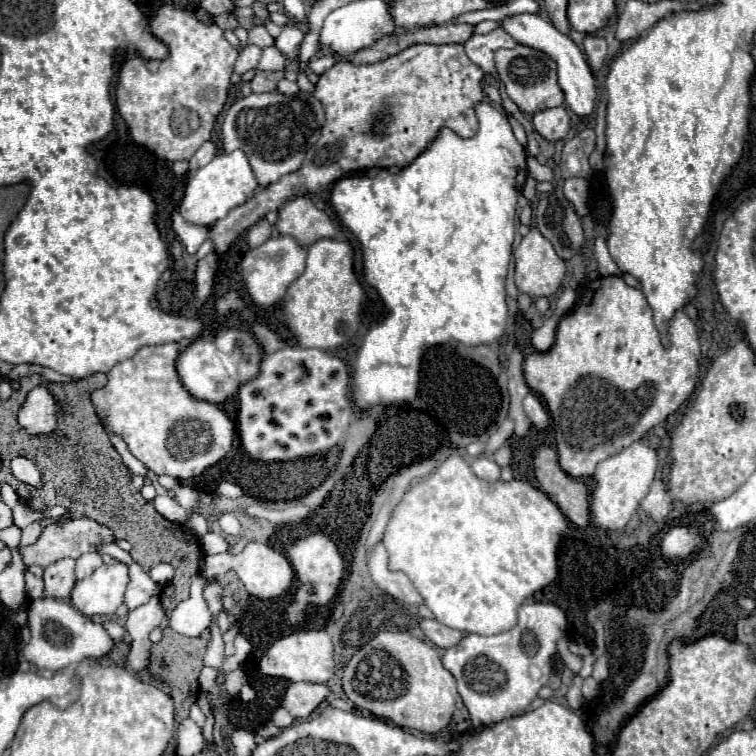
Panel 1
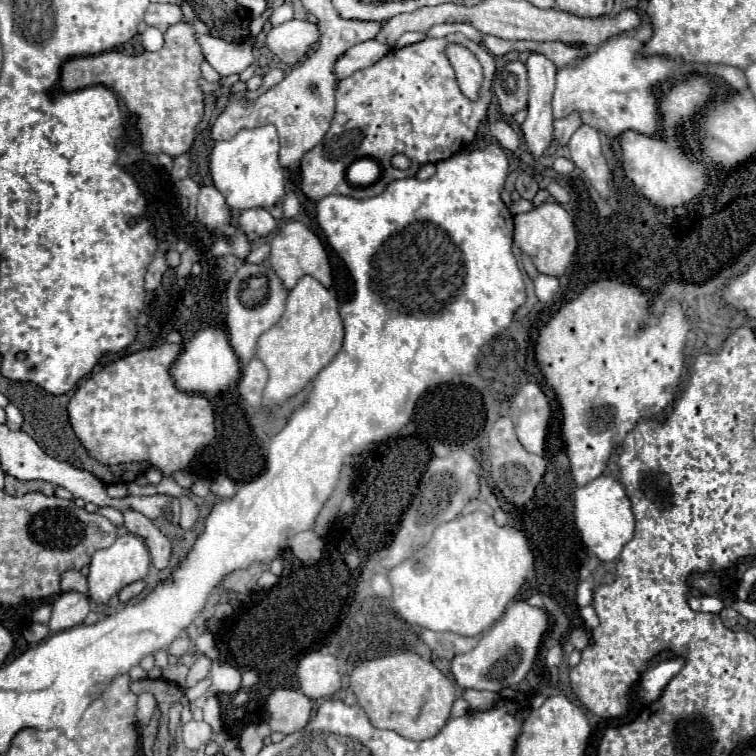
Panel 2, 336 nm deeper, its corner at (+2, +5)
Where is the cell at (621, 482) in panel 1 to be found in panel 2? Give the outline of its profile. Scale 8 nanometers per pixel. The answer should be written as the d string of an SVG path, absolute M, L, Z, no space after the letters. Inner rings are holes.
M599 476L597 480L589 482L583 488L577 488L573 504L573 518L575 526L579 530L579 536L583 544L601 560L601 562L613 562L619 558L623 546L633 538L635 518L631 514L631 502L621 486L621 482L613 476Z

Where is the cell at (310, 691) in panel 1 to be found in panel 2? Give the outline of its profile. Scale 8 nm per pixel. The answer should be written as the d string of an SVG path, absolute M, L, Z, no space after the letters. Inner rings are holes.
M281 688L267 696L267 714L269 726L273 732L293 734L307 726L311 716L313 702L301 692L293 688Z

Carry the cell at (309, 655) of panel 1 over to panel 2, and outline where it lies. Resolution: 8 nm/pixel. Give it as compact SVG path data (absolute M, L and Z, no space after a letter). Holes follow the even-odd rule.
M321 650L309 652L299 660L297 678L303 694L307 694L311 700L329 698L341 690L337 658Z

